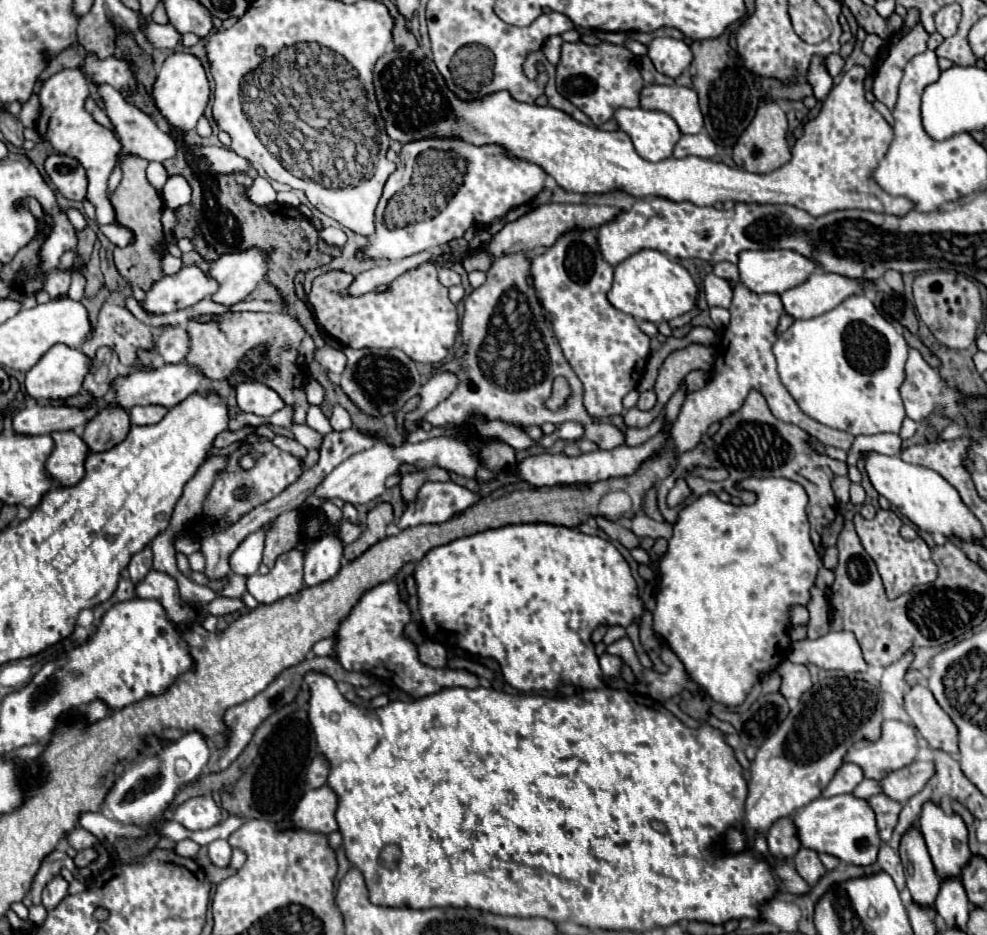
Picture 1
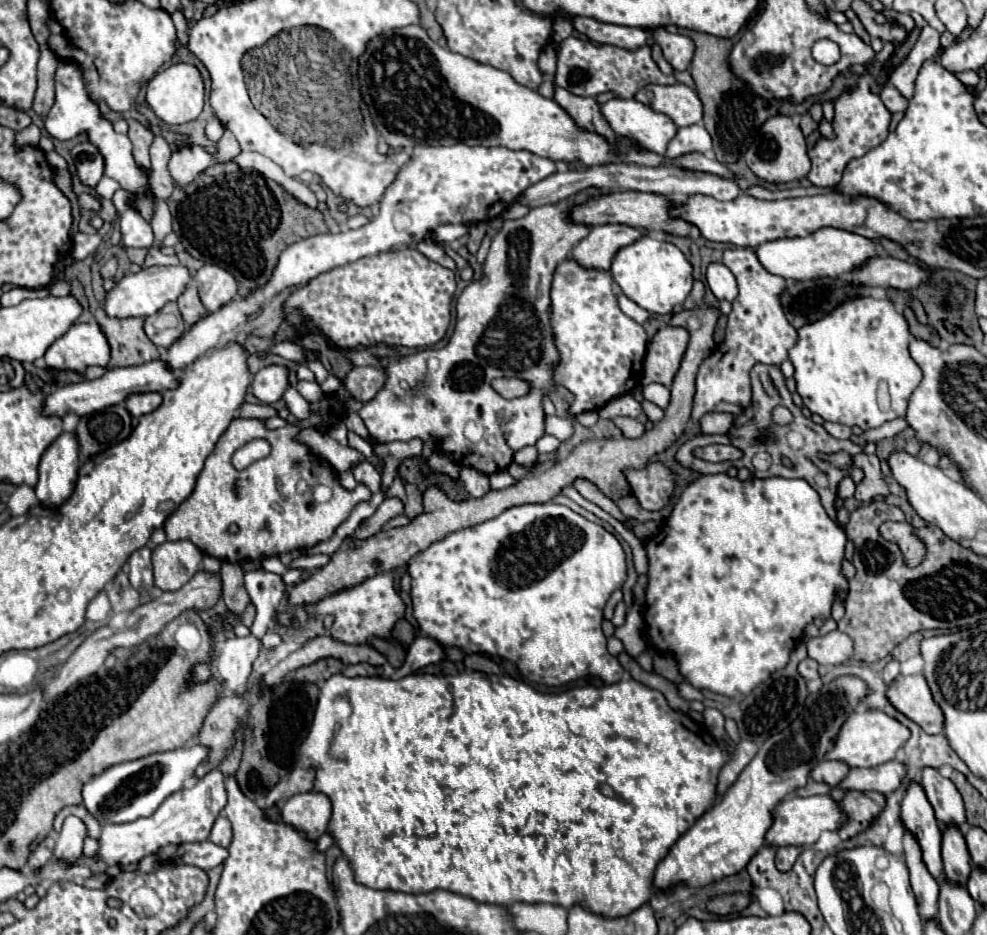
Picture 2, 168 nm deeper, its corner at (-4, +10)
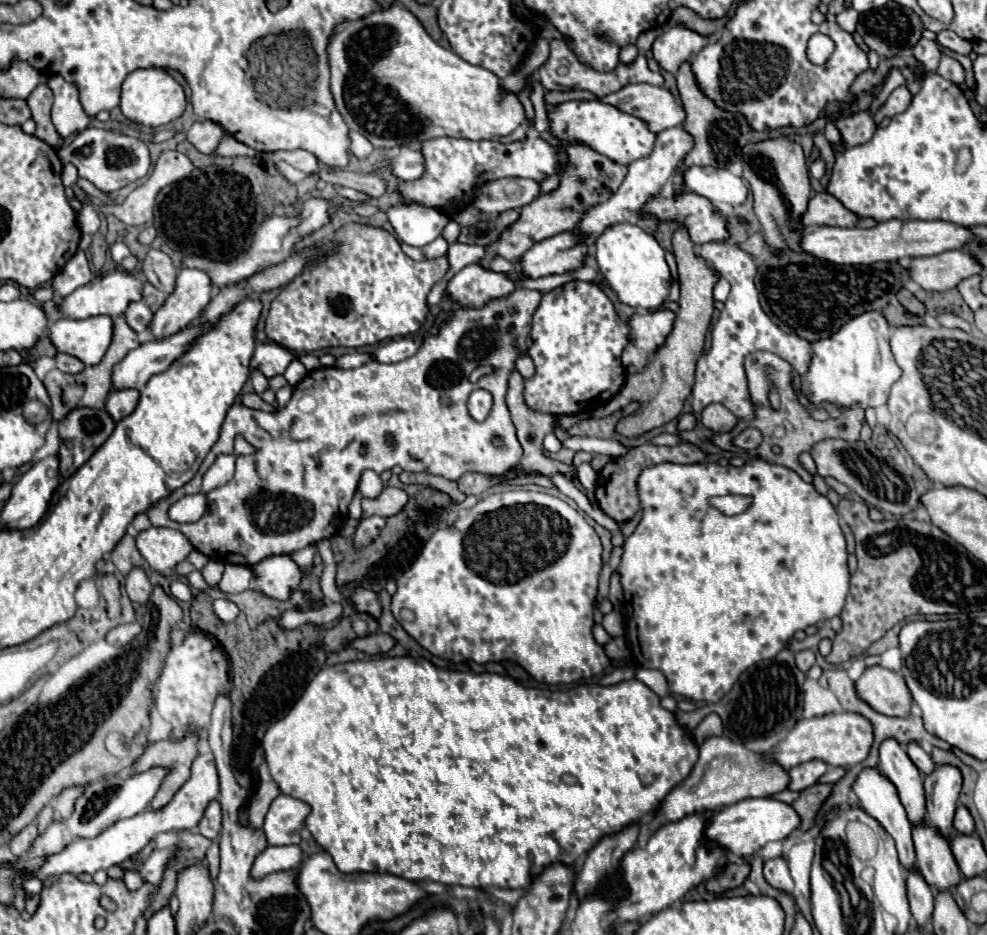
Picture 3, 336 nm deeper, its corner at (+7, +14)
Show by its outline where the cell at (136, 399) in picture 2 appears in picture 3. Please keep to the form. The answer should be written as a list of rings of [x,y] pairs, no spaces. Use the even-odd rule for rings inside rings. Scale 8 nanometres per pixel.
[[[132,388],[112,390],[108,394],[108,400],[106,400],[106,410],[118,422],[118,420],[130,416],[130,412],[134,412],[138,400],[140,400],[140,392],[138,390],[132,390]]]

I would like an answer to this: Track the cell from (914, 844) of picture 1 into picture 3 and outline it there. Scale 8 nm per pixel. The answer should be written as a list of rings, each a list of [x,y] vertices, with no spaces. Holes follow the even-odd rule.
[[[896,740],[882,742],[880,770],[894,784],[910,824],[922,824],[926,814],[926,800],[922,800],[922,774]]]

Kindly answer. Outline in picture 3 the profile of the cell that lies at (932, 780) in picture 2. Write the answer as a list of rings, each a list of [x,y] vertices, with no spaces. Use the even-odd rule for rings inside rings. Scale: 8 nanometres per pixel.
[[[908,744],[906,752],[910,756],[910,760],[914,762],[914,766],[926,776],[926,772],[932,772],[936,768],[936,764],[932,762],[932,758],[918,746],[918,744]]]

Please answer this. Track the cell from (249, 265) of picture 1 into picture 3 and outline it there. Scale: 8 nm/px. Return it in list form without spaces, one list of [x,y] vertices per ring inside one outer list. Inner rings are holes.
[[[182,268],[176,280],[174,292],[166,298],[164,306],[154,314],[150,330],[156,338],[176,334],[192,320],[196,320],[202,308],[212,298],[210,276],[200,268]]]

